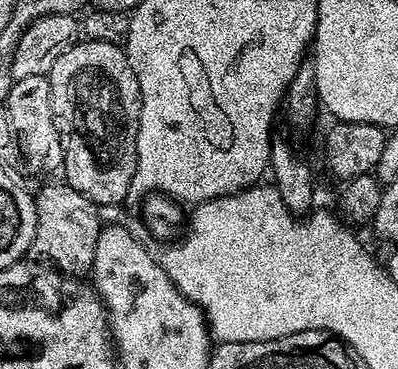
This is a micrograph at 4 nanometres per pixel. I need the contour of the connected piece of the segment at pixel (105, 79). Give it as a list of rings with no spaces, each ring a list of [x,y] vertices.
[[[93,39],[77,41],[66,49],[66,53],[62,53],[62,57],[58,57],[58,61],[54,61],[54,69],[50,69],[48,80],[50,81],[50,93],[52,94],[52,116],[64,146],[63,178],[74,189],[78,189],[78,193],[82,193],[82,197],[86,197],[94,204],[99,206],[123,204],[125,202],[124,198],[129,198],[132,189],[132,178],[136,172],[136,138],[138,137],[138,125],[140,124],[140,86],[138,85],[138,77],[128,60],[127,50],[124,47],[110,45],[106,41],[94,41]]]

